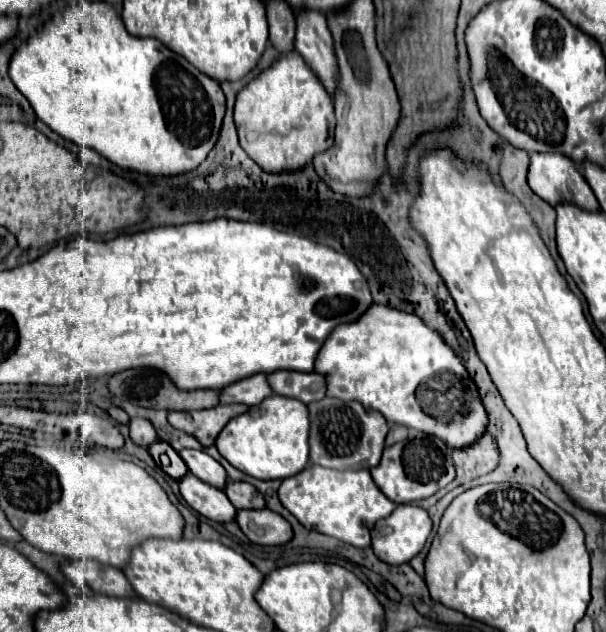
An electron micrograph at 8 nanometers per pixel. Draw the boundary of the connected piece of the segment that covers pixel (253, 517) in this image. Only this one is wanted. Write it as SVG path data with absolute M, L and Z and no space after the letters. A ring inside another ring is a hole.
M264 509L264 511L238 511L236 523L244 531L244 535L252 543L258 543L258 545L286 545L288 541L292 541L292 535L294 535L290 523L282 515L278 515L270 509ZM252 523L256 523L264 529L262 537L252 531L252 527L250 527Z

